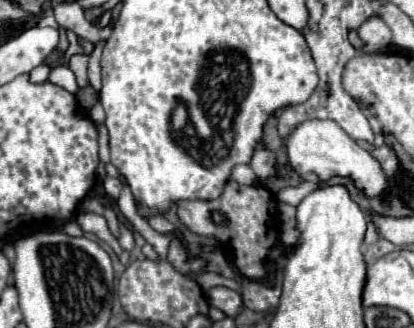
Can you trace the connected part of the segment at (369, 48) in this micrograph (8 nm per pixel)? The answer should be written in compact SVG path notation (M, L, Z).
M369 17L361 27L359 27L359 37L365 43L363 51L365 53L375 53L381 51L389 45L391 41L391 31L387 29L385 21L381 17Z

